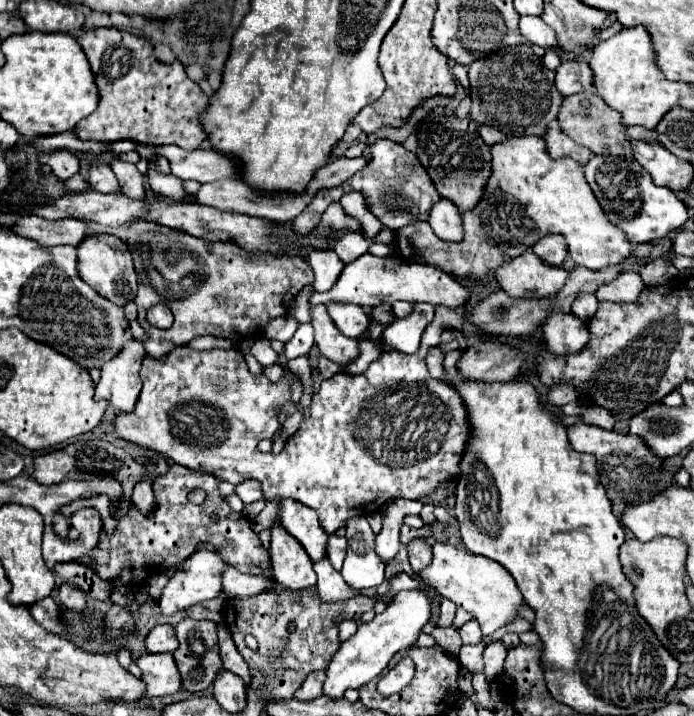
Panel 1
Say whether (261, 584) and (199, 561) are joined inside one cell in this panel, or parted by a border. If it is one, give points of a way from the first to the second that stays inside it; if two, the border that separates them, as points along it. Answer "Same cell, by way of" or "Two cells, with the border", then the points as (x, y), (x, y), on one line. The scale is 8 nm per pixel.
Two cells, with the border (223, 593), (221, 573), (223, 573), (223, 569), (225, 569), (226, 564)

